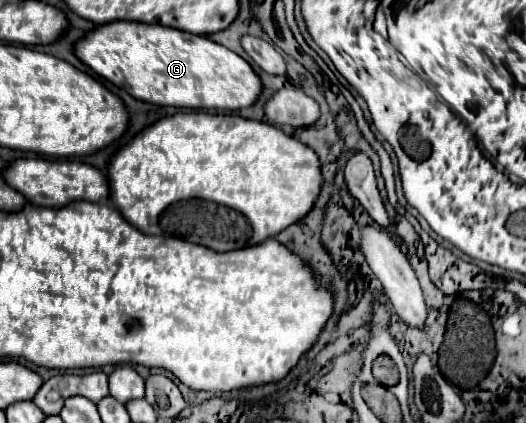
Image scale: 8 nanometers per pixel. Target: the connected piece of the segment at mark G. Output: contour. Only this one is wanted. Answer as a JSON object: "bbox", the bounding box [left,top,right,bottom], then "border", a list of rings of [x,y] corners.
{"bbox":[75,21,263,111],"border":[[[115,21],[87,33],[75,47],[77,57],[97,75],[125,89],[135,99],[161,107],[237,111],[253,105],[263,83],[255,69],[235,51],[181,29]]]}

